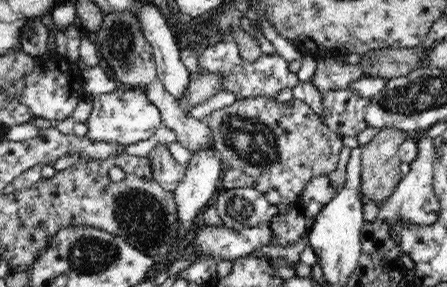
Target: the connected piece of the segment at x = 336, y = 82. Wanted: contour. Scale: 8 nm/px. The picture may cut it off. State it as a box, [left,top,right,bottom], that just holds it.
[311,56,369,94]

